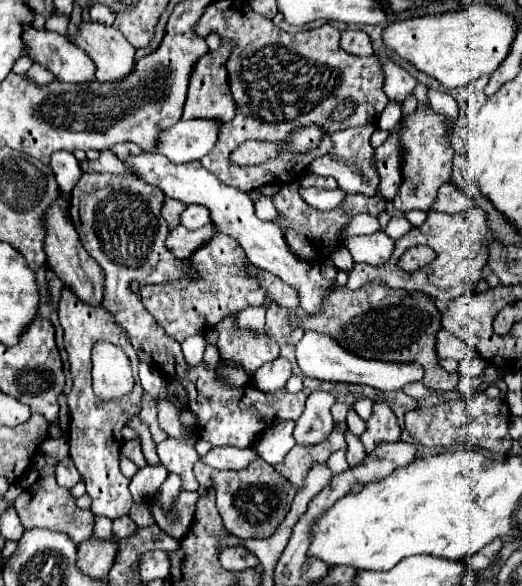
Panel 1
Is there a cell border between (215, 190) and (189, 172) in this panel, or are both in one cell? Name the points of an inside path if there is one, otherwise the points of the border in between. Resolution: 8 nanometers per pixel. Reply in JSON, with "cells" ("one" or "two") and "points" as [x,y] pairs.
{"cells":"one","points":[[202,180]]}

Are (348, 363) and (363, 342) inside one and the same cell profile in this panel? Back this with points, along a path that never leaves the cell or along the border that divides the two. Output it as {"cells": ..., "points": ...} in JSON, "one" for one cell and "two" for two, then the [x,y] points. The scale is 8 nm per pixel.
{"cells":"two","points":[[304,330],[315,330],[316,332],[334,337],[345,349],[348,349],[356,356],[383,361],[420,363],[424,369],[422,381]]}

